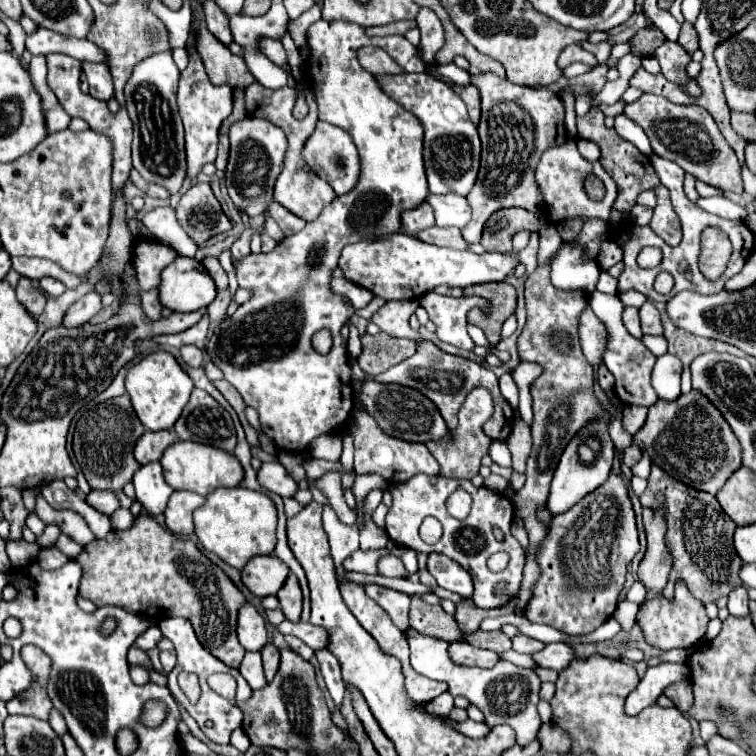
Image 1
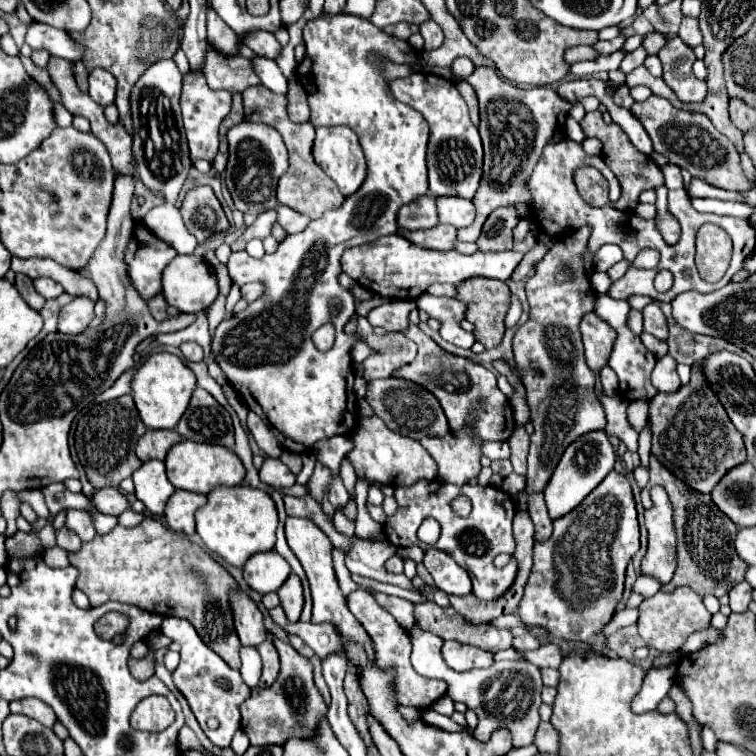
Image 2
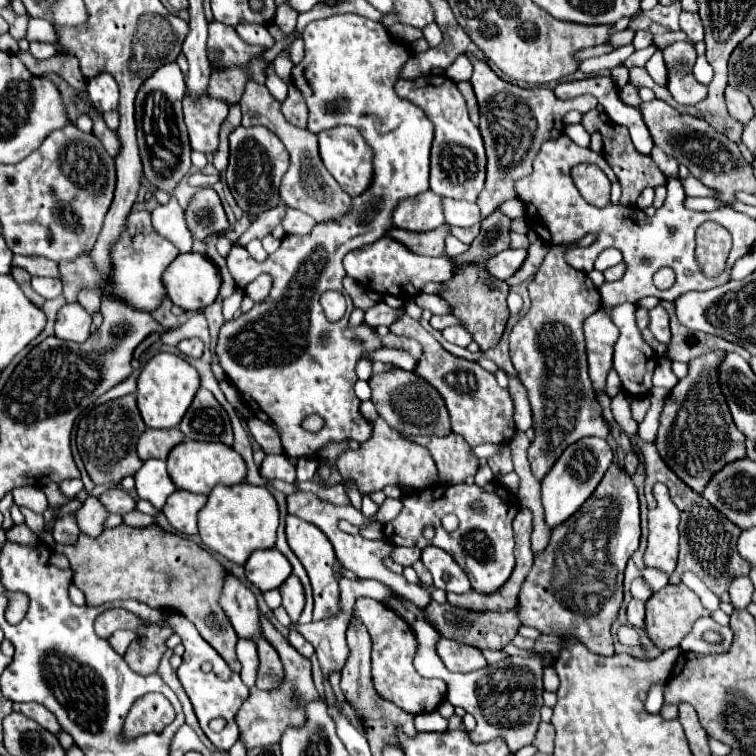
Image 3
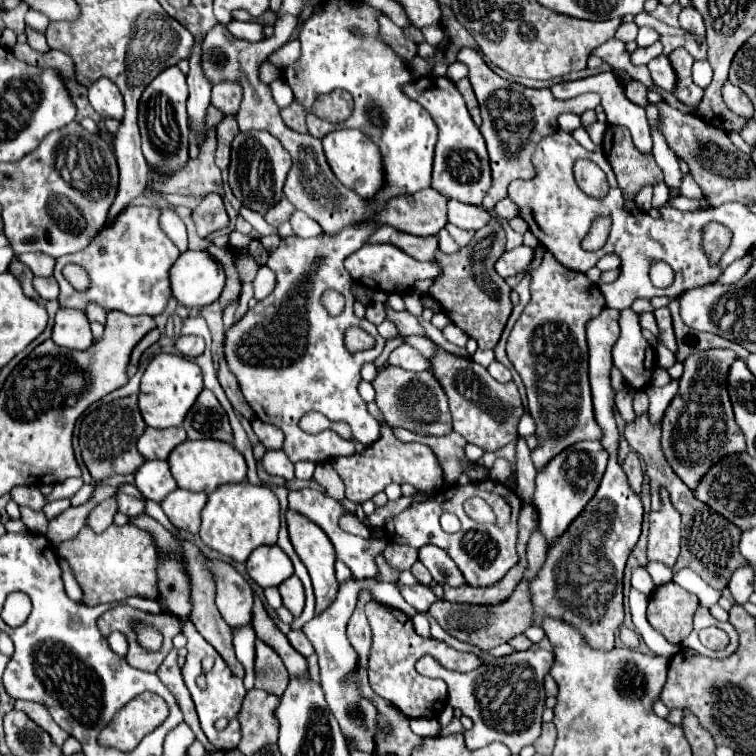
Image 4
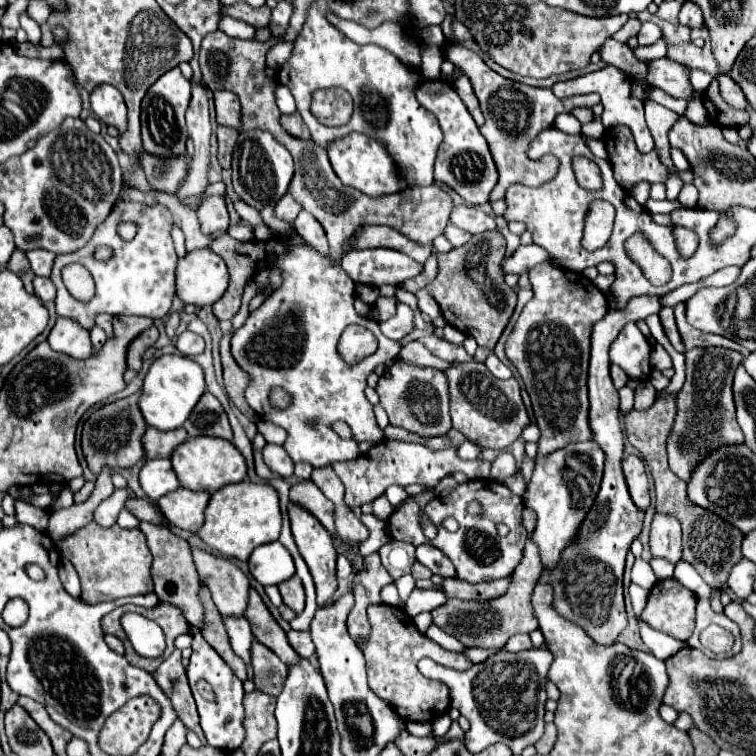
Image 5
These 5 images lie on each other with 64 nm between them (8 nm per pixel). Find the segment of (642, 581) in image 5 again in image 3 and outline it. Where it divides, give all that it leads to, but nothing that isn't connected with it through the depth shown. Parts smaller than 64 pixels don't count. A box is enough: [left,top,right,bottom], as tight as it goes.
[632,578,652,600]

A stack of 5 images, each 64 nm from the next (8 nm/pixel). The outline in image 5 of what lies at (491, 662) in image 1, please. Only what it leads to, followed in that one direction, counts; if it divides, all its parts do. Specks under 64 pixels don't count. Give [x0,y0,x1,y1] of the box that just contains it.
[362,604,474,722]

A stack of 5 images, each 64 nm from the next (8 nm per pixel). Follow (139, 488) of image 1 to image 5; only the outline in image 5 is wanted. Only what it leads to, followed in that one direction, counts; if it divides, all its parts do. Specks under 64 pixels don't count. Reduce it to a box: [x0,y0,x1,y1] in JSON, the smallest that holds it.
[140,460,180,500]

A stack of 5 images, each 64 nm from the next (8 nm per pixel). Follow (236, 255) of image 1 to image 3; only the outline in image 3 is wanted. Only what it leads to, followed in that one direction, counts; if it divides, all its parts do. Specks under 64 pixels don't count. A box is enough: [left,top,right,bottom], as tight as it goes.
[236,204,286,246]

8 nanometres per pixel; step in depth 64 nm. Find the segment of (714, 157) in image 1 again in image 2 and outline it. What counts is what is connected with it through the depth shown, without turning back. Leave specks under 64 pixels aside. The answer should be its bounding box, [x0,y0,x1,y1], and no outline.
[630,94,750,190]

